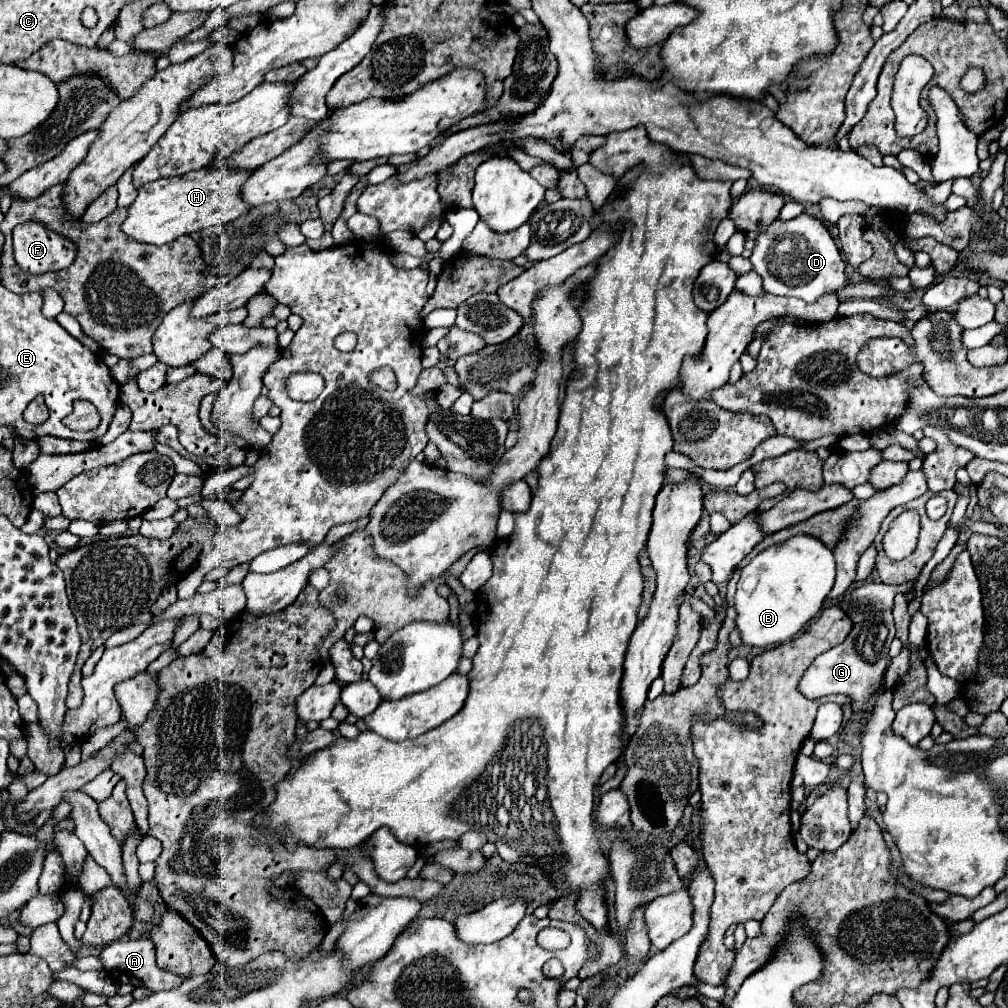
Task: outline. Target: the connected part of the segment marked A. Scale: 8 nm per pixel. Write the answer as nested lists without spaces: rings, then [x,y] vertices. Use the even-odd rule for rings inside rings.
[[[141,937],[137,941],[115,941],[115,943],[109,943],[99,953],[99,959],[103,961],[103,971],[107,975],[111,975],[113,979],[117,979],[119,983],[131,983],[131,985],[147,987],[151,991],[163,991],[163,989],[179,987],[179,981],[181,981],[181,977],[157,967],[157,963],[155,963],[155,945],[147,937]]]

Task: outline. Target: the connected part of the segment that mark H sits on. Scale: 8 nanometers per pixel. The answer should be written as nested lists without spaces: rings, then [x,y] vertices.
[[[199,169],[179,177],[165,177],[147,183],[139,189],[135,201],[129,205],[127,217],[121,223],[121,231],[137,243],[165,245],[193,231],[215,227],[219,223],[227,225],[249,211],[243,199],[239,199],[239,183],[243,183],[247,175],[251,173],[221,173],[217,169]]]

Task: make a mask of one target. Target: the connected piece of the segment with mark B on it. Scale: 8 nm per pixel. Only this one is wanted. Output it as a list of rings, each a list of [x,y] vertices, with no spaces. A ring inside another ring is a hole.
[[[795,535],[785,543],[773,545],[759,553],[747,567],[741,569],[741,577],[735,593],[735,611],[737,611],[737,631],[741,635],[743,645],[747,647],[771,647],[783,641],[789,641],[795,633],[799,633],[809,619],[817,615],[823,605],[823,599],[831,591],[835,581],[835,559],[829,547],[819,543],[819,539],[811,535]]]

